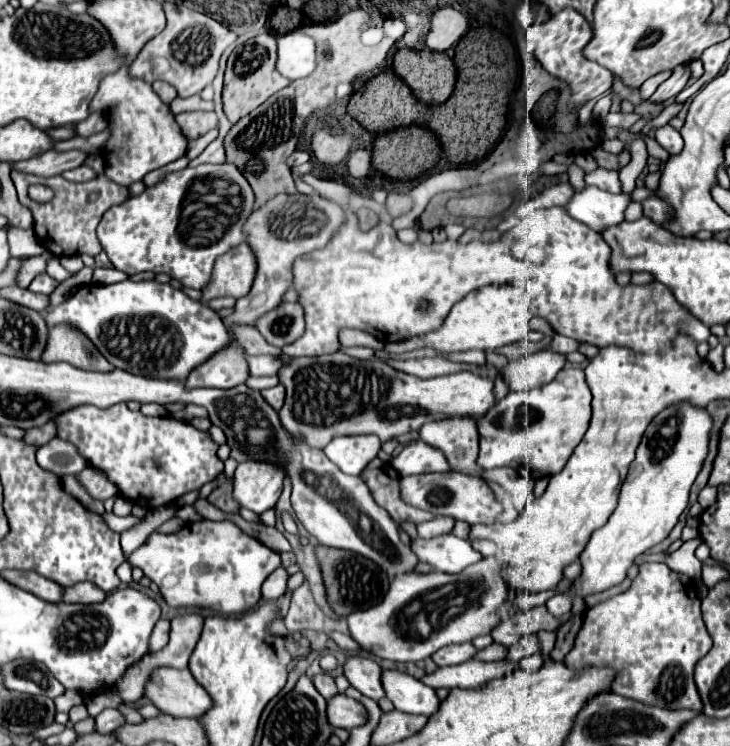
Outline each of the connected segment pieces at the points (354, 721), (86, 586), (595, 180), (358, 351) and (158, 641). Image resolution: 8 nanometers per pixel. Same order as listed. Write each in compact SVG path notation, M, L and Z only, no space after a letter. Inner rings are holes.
M339 693L327 701L327 717L333 727L353 729L353 727L365 725L369 719L369 713L359 701Z
M79 583L73 587L65 589L65 603L83 603L83 605L93 605L93 603L103 603L107 599L107 593L103 593L97 585L91 583Z
M595 169L591 173L585 173L585 183L587 185L595 185L599 189L605 189L609 193L619 193L621 191L621 181L619 181L619 173L617 171L609 171L609 169Z
M339 347L339 351L351 355L351 357L357 357L357 359L369 359L373 357L373 349L365 349L365 347Z
M159 619L159 623L153 629L151 635L151 651L159 651L167 645L169 641L169 621L167 619Z

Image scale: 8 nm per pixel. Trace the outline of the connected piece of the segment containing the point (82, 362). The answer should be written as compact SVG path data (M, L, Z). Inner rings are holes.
M65 325L49 329L49 341L43 353L43 361L45 363L65 361L77 369L99 373L107 373L113 369L109 361L93 347L93 343L85 335Z

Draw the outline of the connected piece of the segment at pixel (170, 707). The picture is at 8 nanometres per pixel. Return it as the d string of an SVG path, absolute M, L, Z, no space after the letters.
M157 669L147 681L145 697L173 717L201 717L213 703L189 669Z

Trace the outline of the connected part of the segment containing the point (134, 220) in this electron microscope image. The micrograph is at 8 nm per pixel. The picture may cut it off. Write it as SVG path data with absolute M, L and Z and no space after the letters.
M223 163L185 167L181 171L167 173L159 183L147 187L141 195L129 197L125 203L111 207L103 215L97 227L97 235L115 269L127 275L135 275L141 271L169 273L173 279L181 281L183 287L203 289L211 281L215 259L223 253L229 253L237 245L247 243L247 233L243 231L243 227L247 223L247 217L253 213L253 203L253 189L235 165Z

